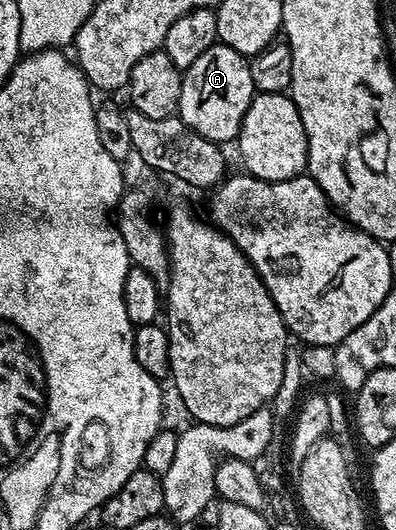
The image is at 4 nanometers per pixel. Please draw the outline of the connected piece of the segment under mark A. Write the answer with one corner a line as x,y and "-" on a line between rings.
218,42
207,50
203,50
203,54
199,54
199,58
195,58
195,62
191,62
191,66
184,69
177,115
183,122
187,122
187,126
191,126
191,130
195,130
203,138
225,146
228,145
228,140
229,143
236,141
237,135
241,132
243,118
247,114
247,106
251,106
254,95
255,89
251,82
249,60
235,50
231,50
231,46

